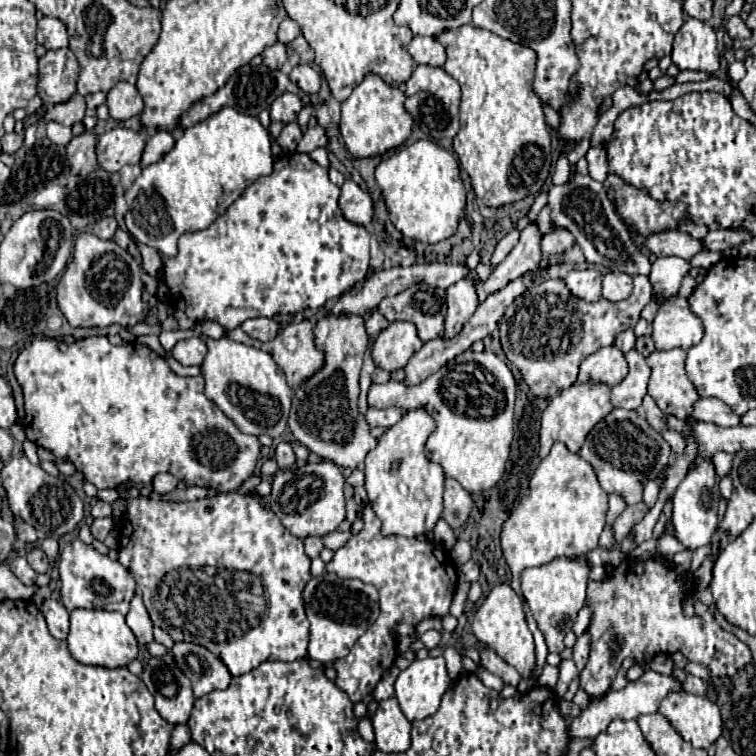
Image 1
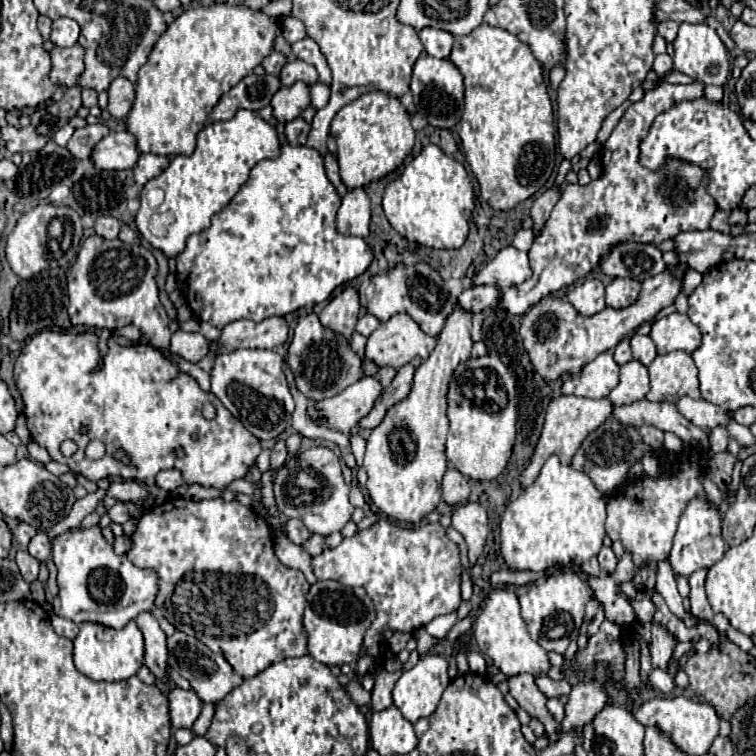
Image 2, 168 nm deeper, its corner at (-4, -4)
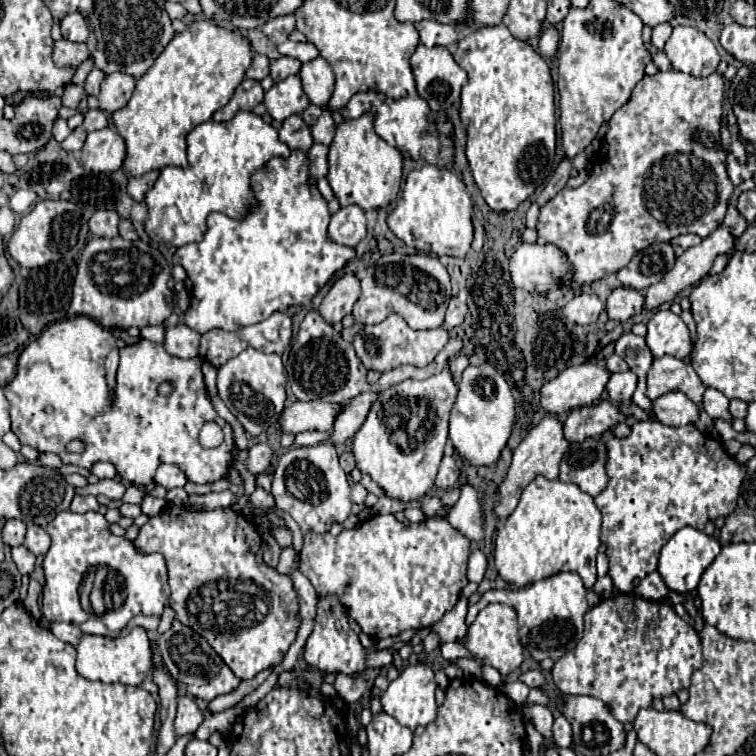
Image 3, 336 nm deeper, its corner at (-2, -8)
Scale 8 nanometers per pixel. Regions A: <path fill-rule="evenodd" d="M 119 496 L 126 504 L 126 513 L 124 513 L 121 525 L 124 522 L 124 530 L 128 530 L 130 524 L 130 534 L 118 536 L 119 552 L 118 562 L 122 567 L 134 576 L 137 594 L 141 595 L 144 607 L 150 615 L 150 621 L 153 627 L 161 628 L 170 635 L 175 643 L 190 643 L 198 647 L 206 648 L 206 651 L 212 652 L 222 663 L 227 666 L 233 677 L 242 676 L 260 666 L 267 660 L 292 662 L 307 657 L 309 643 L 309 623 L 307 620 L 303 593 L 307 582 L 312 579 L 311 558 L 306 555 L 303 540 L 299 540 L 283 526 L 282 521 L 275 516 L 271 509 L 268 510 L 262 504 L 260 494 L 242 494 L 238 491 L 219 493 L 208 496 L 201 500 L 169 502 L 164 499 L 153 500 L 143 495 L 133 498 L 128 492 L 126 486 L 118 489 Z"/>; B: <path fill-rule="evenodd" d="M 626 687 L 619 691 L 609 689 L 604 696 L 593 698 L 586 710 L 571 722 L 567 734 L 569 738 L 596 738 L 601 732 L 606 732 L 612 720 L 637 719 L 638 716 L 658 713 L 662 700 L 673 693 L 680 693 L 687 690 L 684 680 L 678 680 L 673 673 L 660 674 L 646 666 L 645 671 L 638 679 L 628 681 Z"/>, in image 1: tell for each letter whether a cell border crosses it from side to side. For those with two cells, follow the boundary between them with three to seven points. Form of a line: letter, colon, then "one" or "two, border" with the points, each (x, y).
A: one
B: one

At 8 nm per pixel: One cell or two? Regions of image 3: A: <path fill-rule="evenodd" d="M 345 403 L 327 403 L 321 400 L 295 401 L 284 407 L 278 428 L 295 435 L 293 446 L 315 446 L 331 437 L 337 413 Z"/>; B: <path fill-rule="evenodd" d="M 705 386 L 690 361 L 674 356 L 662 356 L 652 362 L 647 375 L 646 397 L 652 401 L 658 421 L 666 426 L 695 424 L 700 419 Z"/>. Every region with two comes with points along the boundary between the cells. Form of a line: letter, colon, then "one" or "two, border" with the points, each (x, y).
A: two, border (329, 431), (314, 429), (312, 431), (298, 431), (294, 434)
B: two, border (652, 401), (664, 393), (682, 391), (693, 402), (700, 405)

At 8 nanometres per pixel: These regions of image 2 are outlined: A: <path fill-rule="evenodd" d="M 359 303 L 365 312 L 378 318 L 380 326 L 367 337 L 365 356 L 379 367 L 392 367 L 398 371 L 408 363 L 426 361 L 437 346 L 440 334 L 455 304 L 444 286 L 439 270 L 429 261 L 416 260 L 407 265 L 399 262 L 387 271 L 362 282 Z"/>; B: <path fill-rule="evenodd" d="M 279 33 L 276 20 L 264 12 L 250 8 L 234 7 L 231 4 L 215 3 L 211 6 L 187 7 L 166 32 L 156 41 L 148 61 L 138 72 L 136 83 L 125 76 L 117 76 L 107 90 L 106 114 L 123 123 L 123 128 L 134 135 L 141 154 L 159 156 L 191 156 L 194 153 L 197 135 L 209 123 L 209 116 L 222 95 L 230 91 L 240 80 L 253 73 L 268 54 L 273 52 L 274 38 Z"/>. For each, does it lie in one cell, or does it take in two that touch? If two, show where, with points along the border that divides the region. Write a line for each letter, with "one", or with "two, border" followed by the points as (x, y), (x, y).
A: two, border (381, 323), (396, 313), (404, 312), (423, 331), (436, 337)
B: two, border (135, 83), (135, 97), (123, 122)

